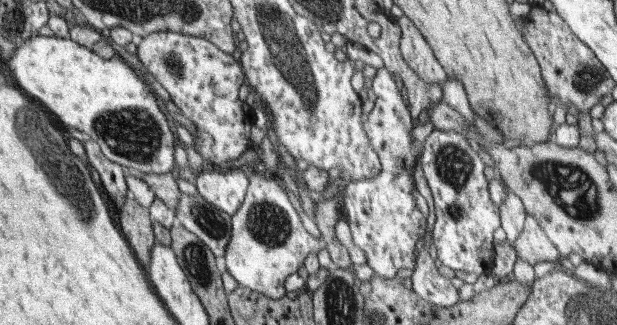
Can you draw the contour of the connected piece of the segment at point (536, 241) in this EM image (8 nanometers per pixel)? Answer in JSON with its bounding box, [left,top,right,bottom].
[514,216,560,267]

